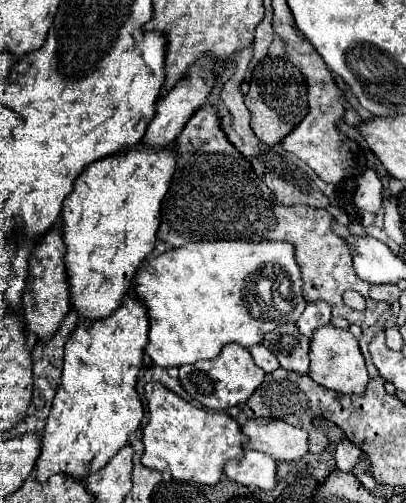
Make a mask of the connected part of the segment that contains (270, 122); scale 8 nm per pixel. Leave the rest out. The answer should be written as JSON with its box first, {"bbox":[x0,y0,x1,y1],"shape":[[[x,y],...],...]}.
{"bbox":[244,57,308,145],"shape":[[[264,57],[252,69],[250,77],[250,91],[244,97],[246,107],[252,115],[252,129],[266,145],[280,143],[290,129],[294,129],[308,113],[308,99],[306,99],[306,81],[302,73],[282,57]]]}

